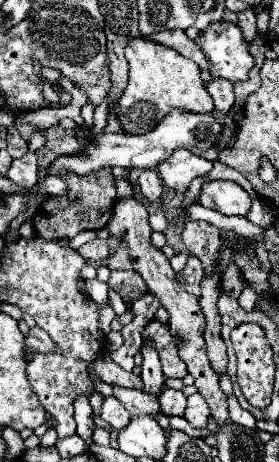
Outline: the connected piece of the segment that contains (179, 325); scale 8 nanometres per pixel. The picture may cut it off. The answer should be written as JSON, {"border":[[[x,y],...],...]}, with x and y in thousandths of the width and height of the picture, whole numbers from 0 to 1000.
{"border":[[[484,426],[470,431],[441,431],[412,444],[412,457],[384,483],[384,496],[398,500],[398,509],[419,509],[434,517],[419,543],[405,552],[391,552],[384,561],[362,565],[308,563],[315,574],[341,578],[391,578],[391,582],[477,582],[491,587],[513,608],[527,613],[527,626],[577,652],[577,660],[606,673],[613,690],[606,690],[606,708],[613,721],[627,721],[627,729],[649,738],[642,742],[642,768],[649,777],[670,786],[670,803],[692,812],[699,820],[699,838],[706,846],[728,855],[728,864],[742,868],[749,885],[756,885],[756,903],[771,907],[778,920],[806,920],[821,911],[821,890],[814,890],[814,859],[785,838],[785,816],[778,807],[756,799],[749,781],[742,781],[742,764],[735,764],[735,738],[728,738],[728,716],[735,716],[735,686],[728,673],[713,665],[713,647],[699,639],[677,636],[656,628],[627,602],[627,589],[606,574],[606,561],[541,526],[541,491],[527,478],[527,452],[505,435],[491,435]]]}

